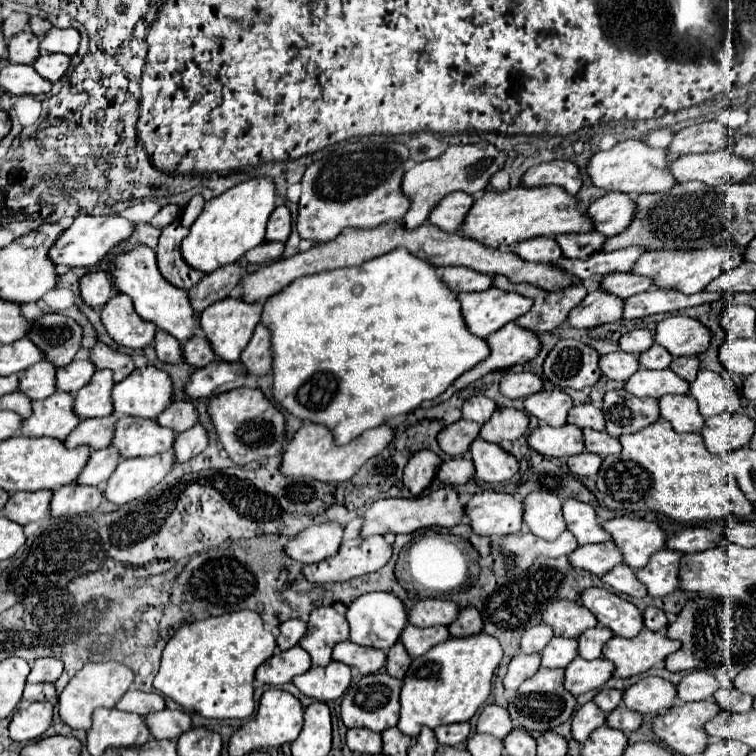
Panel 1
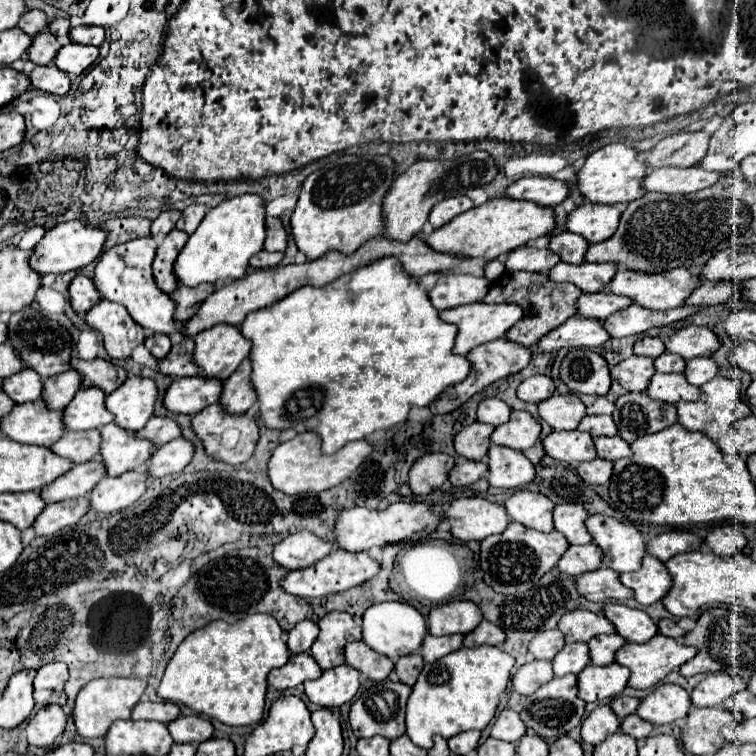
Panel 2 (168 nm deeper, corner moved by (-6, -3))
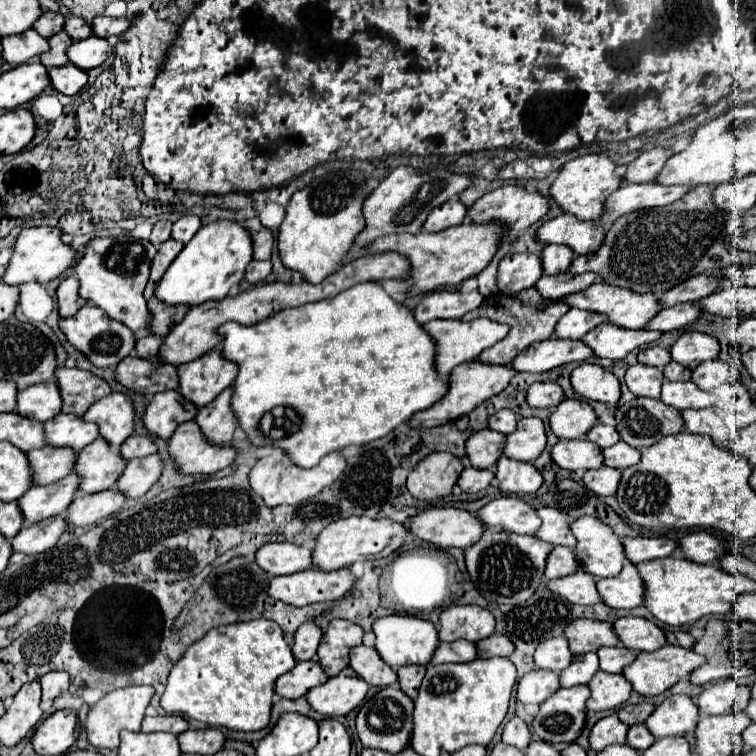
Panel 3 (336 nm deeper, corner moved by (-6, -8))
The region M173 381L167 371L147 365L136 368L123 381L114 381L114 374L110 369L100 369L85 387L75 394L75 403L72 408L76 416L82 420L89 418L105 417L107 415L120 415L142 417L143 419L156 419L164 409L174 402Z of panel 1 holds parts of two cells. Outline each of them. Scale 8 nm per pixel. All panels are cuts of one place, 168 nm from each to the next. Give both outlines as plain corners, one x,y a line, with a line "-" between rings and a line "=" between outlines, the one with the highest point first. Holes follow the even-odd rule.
149,364
136,368
112,390
114,414
156,419
173,404
173,390
167,371
=
100,369
85,387
75,394
72,408
82,420
114,414
112,390
116,385
110,369

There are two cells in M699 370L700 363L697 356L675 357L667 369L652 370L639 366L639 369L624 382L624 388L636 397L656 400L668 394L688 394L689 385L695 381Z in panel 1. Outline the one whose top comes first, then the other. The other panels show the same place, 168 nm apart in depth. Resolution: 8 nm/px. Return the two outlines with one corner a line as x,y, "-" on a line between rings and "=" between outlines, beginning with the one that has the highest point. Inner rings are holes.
681,356
673,358
673,362
669,364
669,368
673,373
677,374
681,379
692,383
697,378
697,372
700,370
700,363
697,356
=
639,369
624,382
624,388
639,398
658,400
668,394
688,394
689,385
671,369

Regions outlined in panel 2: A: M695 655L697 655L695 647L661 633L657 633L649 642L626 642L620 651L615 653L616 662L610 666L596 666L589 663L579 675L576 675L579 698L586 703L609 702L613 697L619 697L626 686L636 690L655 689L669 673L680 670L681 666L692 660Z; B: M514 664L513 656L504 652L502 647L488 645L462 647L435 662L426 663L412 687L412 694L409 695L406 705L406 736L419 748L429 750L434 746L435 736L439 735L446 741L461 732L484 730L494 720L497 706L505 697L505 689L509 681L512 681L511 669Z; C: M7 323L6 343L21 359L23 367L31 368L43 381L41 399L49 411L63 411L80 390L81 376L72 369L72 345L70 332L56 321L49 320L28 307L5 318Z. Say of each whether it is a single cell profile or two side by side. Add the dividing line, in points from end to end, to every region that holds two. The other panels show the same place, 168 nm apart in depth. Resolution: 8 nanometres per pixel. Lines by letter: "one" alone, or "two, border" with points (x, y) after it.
A: two, border (616, 660), (630, 671), (627, 680), (628, 685)
B: one
C: two, border (71, 369), (69, 368), (62, 373), (51, 375), (42, 380)

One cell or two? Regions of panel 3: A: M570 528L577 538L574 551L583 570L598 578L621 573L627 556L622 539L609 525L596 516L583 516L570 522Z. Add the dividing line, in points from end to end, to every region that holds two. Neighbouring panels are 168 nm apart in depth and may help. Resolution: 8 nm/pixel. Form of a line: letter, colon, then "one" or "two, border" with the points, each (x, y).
A: one

